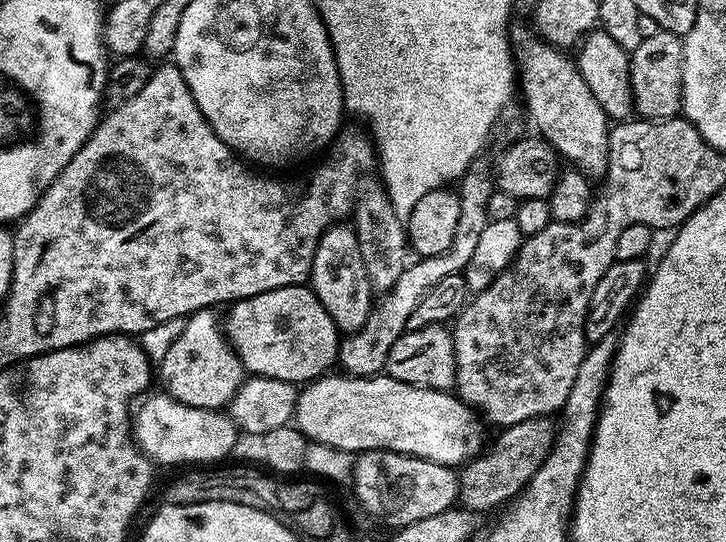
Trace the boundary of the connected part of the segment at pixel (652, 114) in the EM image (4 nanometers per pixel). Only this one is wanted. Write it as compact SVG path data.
M663 30L658 34L645 36L641 44L630 52L630 59L632 62L632 91L635 107L639 111L641 108L645 112L643 115L648 118L671 118L677 115L684 102L685 49L683 39L675 36L673 32Z

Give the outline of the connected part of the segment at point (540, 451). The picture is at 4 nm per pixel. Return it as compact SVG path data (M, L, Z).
M537 418L507 425L503 429L504 433L497 438L496 445L492 449L491 447L487 449L488 457L486 452L486 455L481 454L463 465L459 473L459 503L469 512L482 514L522 493L552 450L556 440L552 422L548 418Z

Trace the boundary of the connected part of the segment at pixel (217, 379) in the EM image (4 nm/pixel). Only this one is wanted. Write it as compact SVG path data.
M201 310L187 317L181 336L170 346L164 360L158 364L159 375L160 372L164 375L164 384L168 387L165 388L167 395L191 408L227 409L232 403L234 394L238 394L246 379L244 363L238 359L227 335L222 331L221 317L219 320L214 313L212 310Z

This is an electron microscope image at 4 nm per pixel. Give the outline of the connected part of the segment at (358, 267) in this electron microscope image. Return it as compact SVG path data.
M339 228L325 232L320 239L312 263L310 287L318 302L322 302L326 314L330 314L337 329L344 334L353 334L359 332L372 315L374 291L367 278L355 231L348 229L347 232L346 229Z

